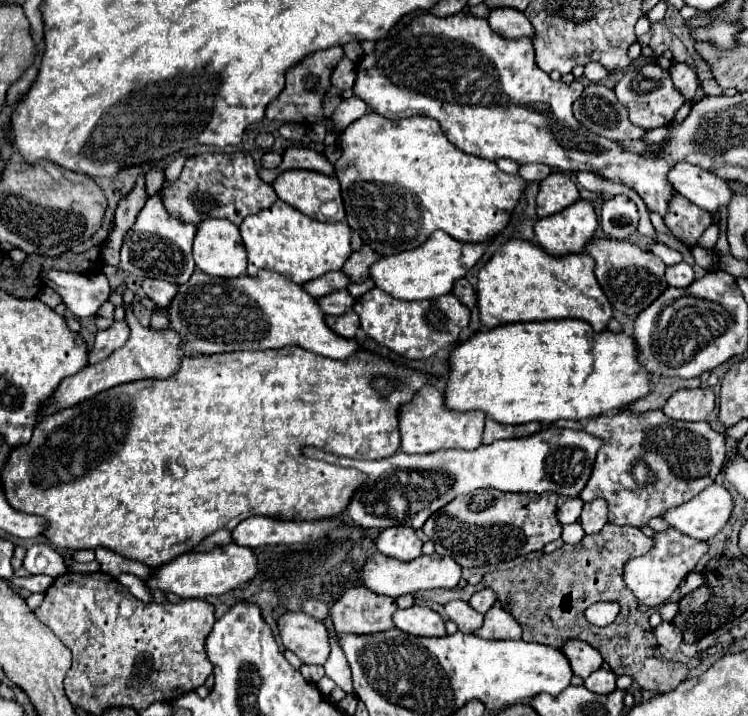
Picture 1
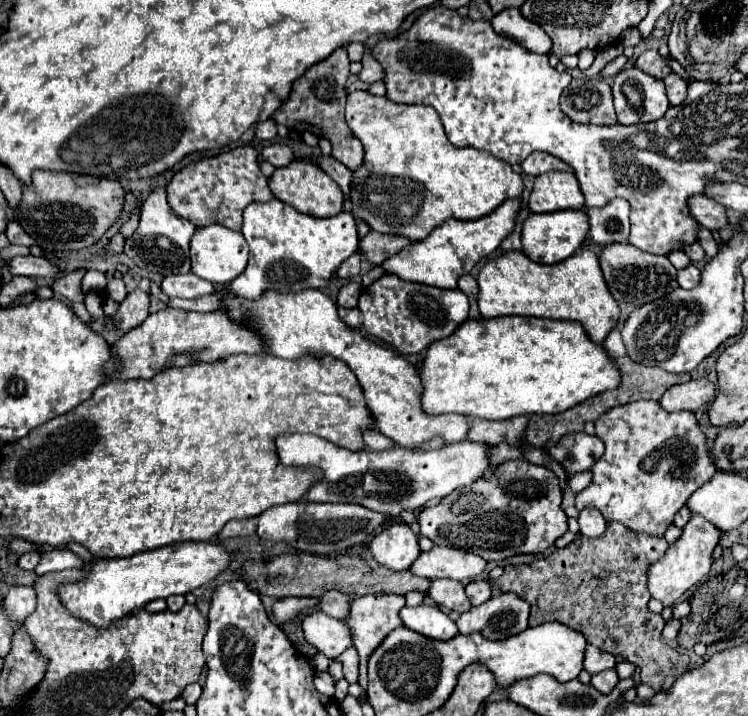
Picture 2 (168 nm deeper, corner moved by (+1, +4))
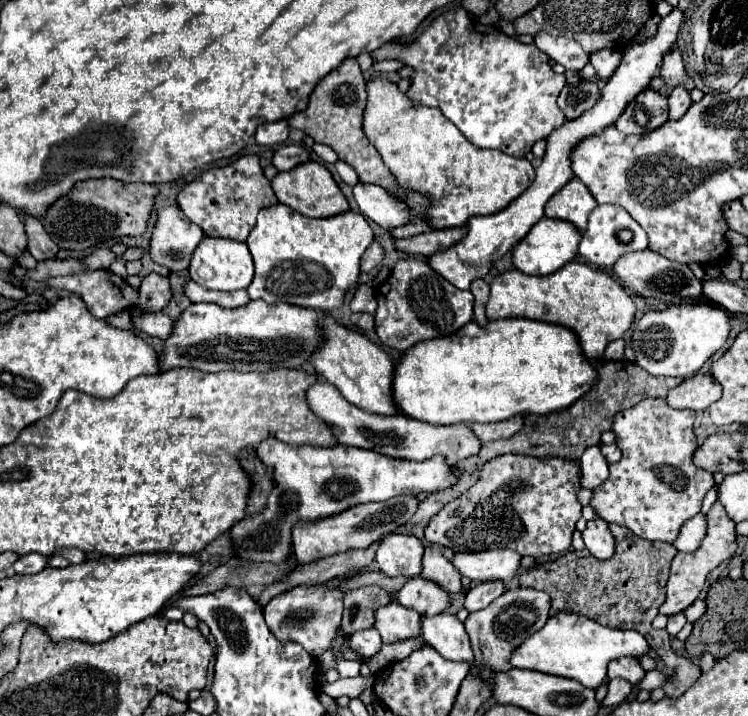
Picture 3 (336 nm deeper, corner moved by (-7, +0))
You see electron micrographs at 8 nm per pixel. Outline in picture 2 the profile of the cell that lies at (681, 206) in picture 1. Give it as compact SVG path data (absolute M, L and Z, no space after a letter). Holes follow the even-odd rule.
M693 195L687 199L691 217L705 229L721 229L727 225L727 215L725 207L719 205L717 201L711 201L703 195Z

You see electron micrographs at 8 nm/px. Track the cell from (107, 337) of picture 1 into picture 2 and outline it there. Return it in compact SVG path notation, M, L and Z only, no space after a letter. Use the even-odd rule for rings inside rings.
M137 289L129 293L125 301L119 305L117 313L111 317L111 325L115 331L125 335L127 331L141 325L147 315L149 315L149 295Z

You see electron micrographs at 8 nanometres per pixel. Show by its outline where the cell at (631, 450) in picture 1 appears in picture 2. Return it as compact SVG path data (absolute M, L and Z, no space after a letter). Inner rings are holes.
M635 401L603 413L595 421L595 435L605 443L605 453L591 467L591 485L575 497L575 507L597 507L605 521L619 521L639 533L661 537L691 493L717 471L695 415L667 413L655 401Z

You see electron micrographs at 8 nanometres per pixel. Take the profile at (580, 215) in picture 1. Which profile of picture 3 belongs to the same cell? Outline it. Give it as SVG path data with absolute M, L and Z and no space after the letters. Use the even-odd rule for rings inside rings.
M543 217L539 223L531 227L531 231L511 249L511 263L515 269L527 273L527 275L549 275L561 269L565 263L573 261L577 257L581 233L567 221L559 219L547 219Z

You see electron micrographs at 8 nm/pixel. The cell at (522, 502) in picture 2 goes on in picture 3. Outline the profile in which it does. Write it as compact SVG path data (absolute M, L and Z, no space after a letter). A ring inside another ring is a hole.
M501 455L487 461L479 473L479 479L461 497L447 503L437 515L431 517L425 527L425 539L441 547L449 547L455 553L477 553L487 549L515 549L521 555L543 557L571 547L571 533L581 517L581 503L577 491L581 489L581 467L573 459L563 457L527 457L527 455Z

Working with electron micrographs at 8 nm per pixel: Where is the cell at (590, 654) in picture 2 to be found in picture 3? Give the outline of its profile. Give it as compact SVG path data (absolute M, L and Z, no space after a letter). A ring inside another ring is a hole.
M619 657L619 659L611 661L611 665L607 669L607 675L609 675L609 679L621 677L621 679L627 679L631 685L637 685L643 679L645 671L643 671L639 659L635 659L635 657Z

